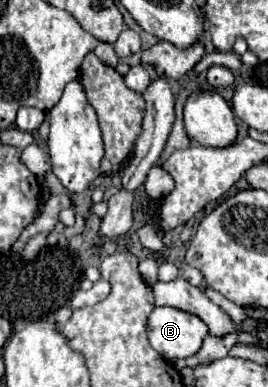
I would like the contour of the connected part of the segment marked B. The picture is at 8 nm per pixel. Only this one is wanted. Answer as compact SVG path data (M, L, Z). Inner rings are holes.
M154 308L148 318L148 338L152 348L174 362L196 354L202 340L208 334L208 326L194 314L176 308Z

